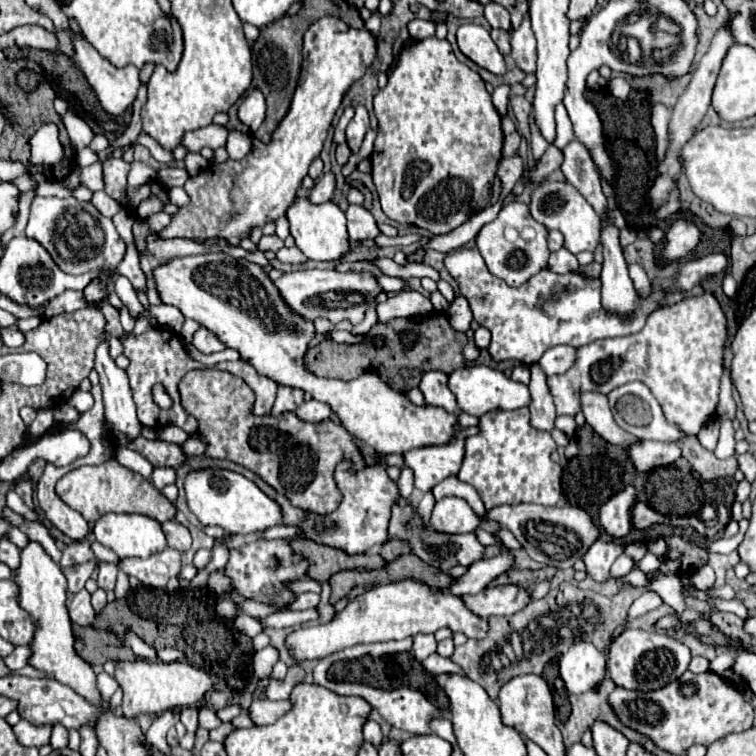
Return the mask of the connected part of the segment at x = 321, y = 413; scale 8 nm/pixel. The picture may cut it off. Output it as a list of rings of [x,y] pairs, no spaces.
[[[305,401],[299,409],[297,409],[297,417],[301,417],[303,421],[309,421],[309,423],[319,423],[319,421],[325,421],[331,417],[331,407],[327,403],[321,403],[321,401]]]

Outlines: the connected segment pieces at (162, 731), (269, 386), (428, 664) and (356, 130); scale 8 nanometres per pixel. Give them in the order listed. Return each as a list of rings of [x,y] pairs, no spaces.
[[[169,709],[169,711],[161,713],[161,715],[153,721],[153,725],[149,727],[149,731],[145,733],[145,737],[147,737],[163,755],[171,755],[171,749],[169,749],[169,745],[167,745],[167,741],[165,741],[165,735],[167,735],[167,729],[173,727],[177,721],[179,721],[179,711],[177,711],[177,709]]]
[[[227,361],[227,363],[219,363],[217,369],[227,369],[229,373],[241,377],[253,391],[255,391],[255,407],[253,413],[257,415],[269,415],[273,401],[275,401],[275,393],[277,393],[277,383],[265,375],[259,375],[255,371],[255,367],[251,367],[247,361]]]
[[[439,653],[429,655],[429,657],[423,661],[423,667],[425,667],[429,673],[459,673],[459,675],[465,675],[451,659],[441,657]]]
[[[357,105],[355,117],[347,125],[347,145],[351,147],[353,153],[357,153],[361,149],[361,143],[363,143],[367,131],[369,131],[369,113],[363,105]]]

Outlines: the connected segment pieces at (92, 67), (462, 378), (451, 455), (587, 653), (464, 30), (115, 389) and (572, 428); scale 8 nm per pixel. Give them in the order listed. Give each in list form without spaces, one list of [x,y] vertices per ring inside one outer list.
[[[75,37],[73,43],[75,43],[75,53],[77,53],[77,63],[79,63],[83,75],[87,77],[89,85],[93,87],[93,91],[95,91],[101,107],[103,107],[107,113],[111,113],[111,115],[121,115],[127,107],[131,107],[131,103],[135,101],[137,91],[139,91],[139,87],[141,87],[139,69],[137,69],[135,65],[127,65],[127,67],[117,69],[117,67],[111,65],[107,59],[103,59],[103,57],[95,51],[95,47],[93,47],[89,41],[85,41],[85,39]]]
[[[471,365],[471,367],[455,369],[453,373],[449,373],[447,385],[457,399],[457,407],[469,415],[475,415],[475,417],[481,417],[481,415],[497,411],[497,409],[503,409],[503,411],[519,409],[519,407],[525,407],[529,403],[527,385],[515,383],[509,377],[505,377],[501,371],[489,369],[485,365]]]
[[[477,426],[462,428],[455,443],[443,447],[425,447],[425,449],[411,449],[403,453],[403,467],[409,467],[415,477],[415,489],[427,493],[437,483],[447,477],[457,475],[463,457],[463,443],[465,437],[479,433]]]
[[[579,641],[559,659],[559,673],[569,693],[587,693],[593,691],[607,675],[605,655],[589,645]]]
[[[465,23],[457,29],[457,45],[465,57],[469,57],[479,67],[503,75],[505,73],[505,61],[499,53],[497,45],[493,43],[489,31],[475,23]]]
[[[103,339],[95,351],[95,371],[101,379],[103,389],[104,414],[115,431],[125,433],[127,437],[139,437],[141,423],[135,415],[133,395],[129,387],[127,373],[119,369],[109,355],[109,343]]]
[[[557,417],[555,427],[563,431],[567,435],[574,436],[578,430],[578,425],[573,417]]]

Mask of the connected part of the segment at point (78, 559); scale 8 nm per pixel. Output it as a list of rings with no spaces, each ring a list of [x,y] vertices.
[[[73,541],[63,549],[63,557],[61,557],[59,565],[63,569],[69,569],[69,567],[85,563],[89,559],[93,559],[93,551],[89,549],[89,543],[87,541]]]

